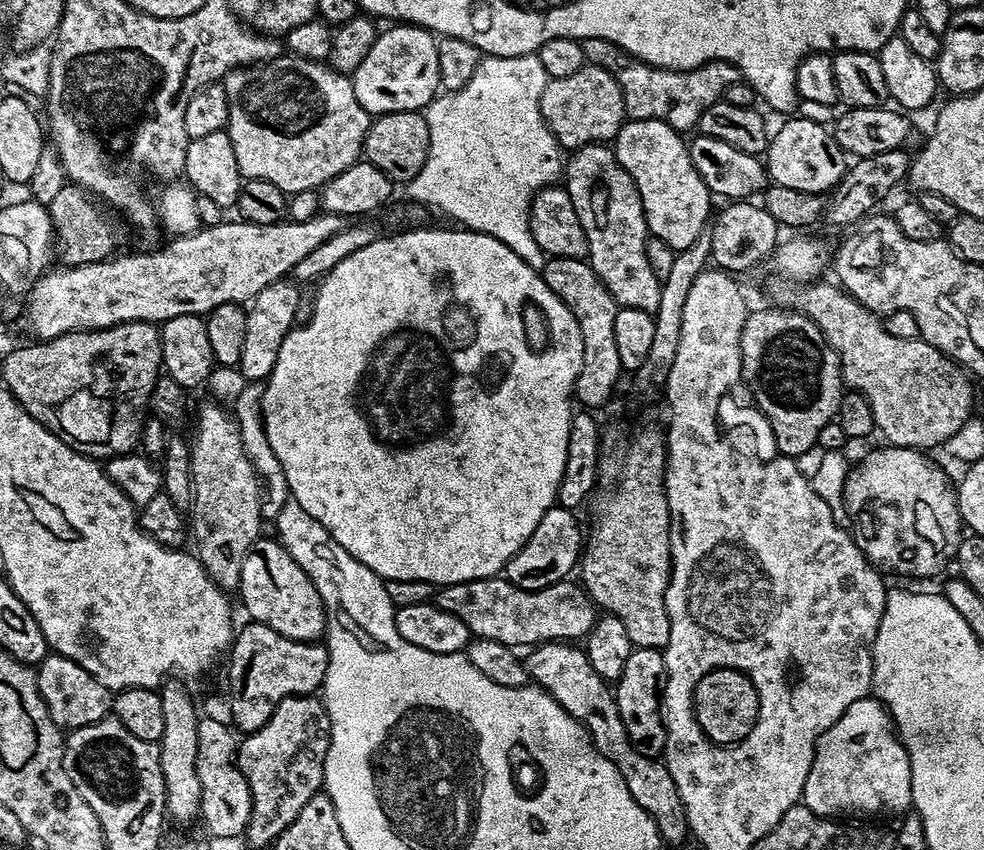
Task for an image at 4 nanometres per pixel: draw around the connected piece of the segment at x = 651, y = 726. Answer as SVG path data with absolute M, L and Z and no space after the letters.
M633 647L630 658L626 658L626 666L622 666L622 674L614 684L614 695L618 714L622 718L622 726L626 726L626 734L630 742L642 754L663 757L666 746L666 730L660 706L666 682L666 662L663 651L659 648Z

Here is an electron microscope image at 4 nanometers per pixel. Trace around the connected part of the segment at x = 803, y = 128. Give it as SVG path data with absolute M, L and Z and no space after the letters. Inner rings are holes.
M801 118L788 120L771 133L766 153L768 178L772 184L790 186L790 190L828 194L845 179L846 154L825 125Z

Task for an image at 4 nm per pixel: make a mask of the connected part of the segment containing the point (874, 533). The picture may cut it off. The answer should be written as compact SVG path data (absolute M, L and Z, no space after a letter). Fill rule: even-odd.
M895 446L875 449L848 469L844 497L852 539L878 570L893 572L896 576L936 576L948 563L951 565L955 561L956 551L960 548L962 521L956 493L957 489L943 470L921 449Z

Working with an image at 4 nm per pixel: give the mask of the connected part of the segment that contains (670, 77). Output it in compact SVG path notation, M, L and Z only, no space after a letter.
M640 60L640 120L661 120L677 132L687 133L687 128L695 129L707 108L721 99L724 91L741 78L735 66L721 60L685 72L655 68Z

